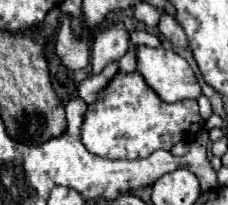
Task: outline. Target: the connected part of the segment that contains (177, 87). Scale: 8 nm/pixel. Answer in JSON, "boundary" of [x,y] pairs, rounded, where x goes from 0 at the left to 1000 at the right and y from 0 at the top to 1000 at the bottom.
{"boundary":[[[601,215],[592,293],[601,293],[601,351],[715,498],[873,478],[882,420],[820,293],[794,283],[776,254],[724,244],[715,224],[654,234]]]}

